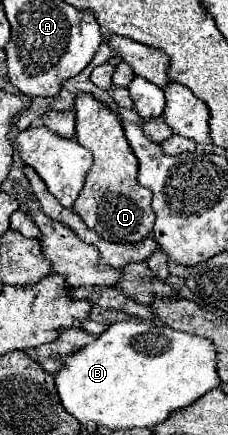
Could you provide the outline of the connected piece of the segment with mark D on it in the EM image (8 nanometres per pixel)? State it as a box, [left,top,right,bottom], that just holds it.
[74,94,154,242]

